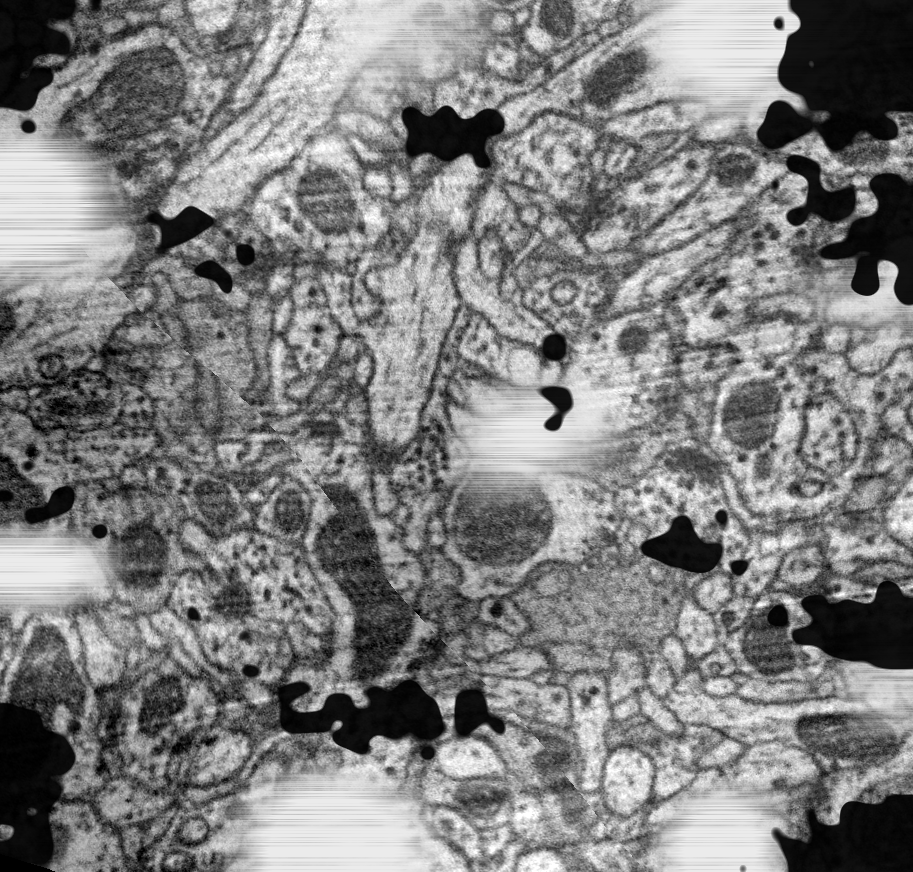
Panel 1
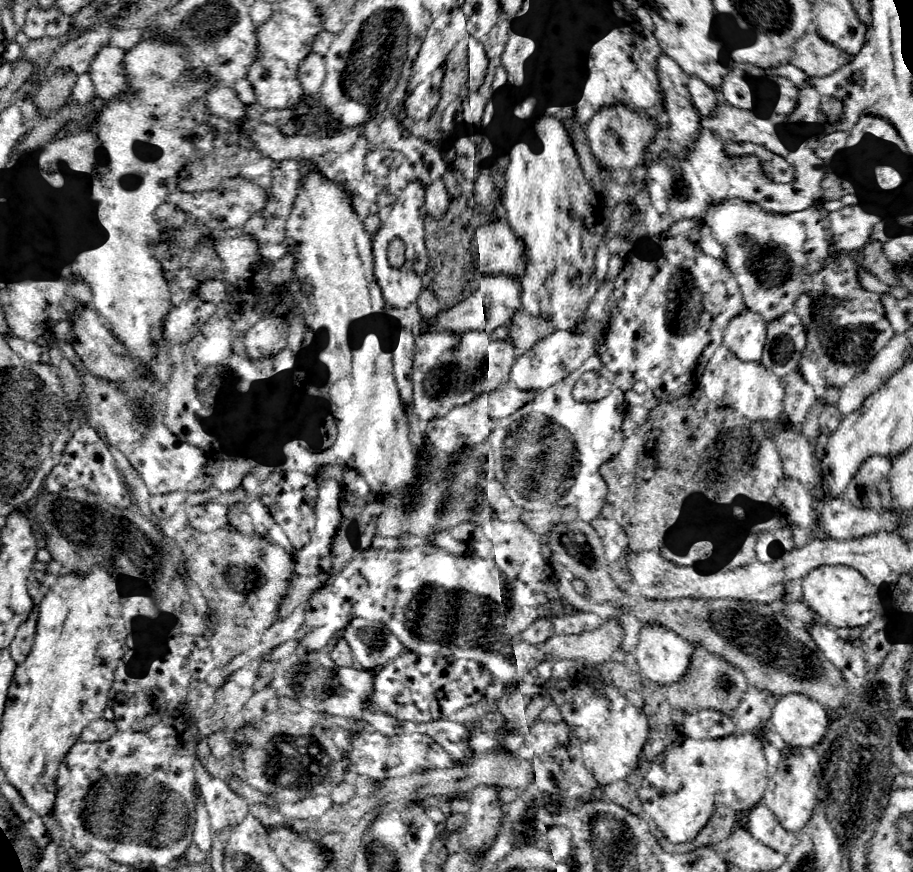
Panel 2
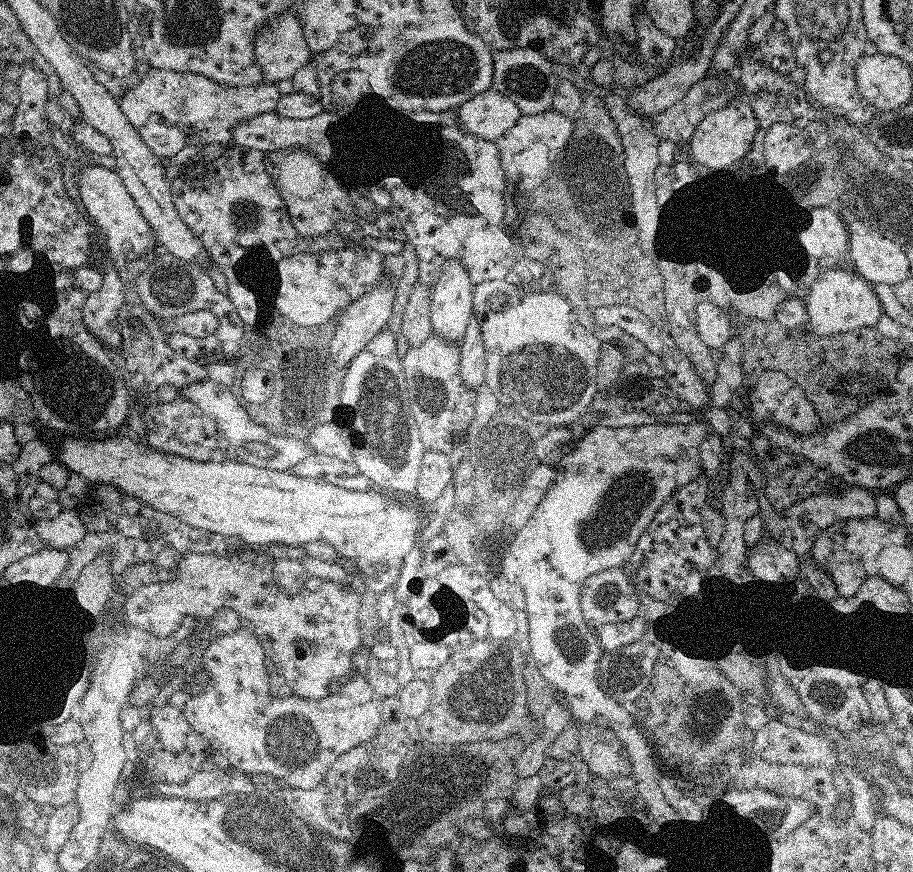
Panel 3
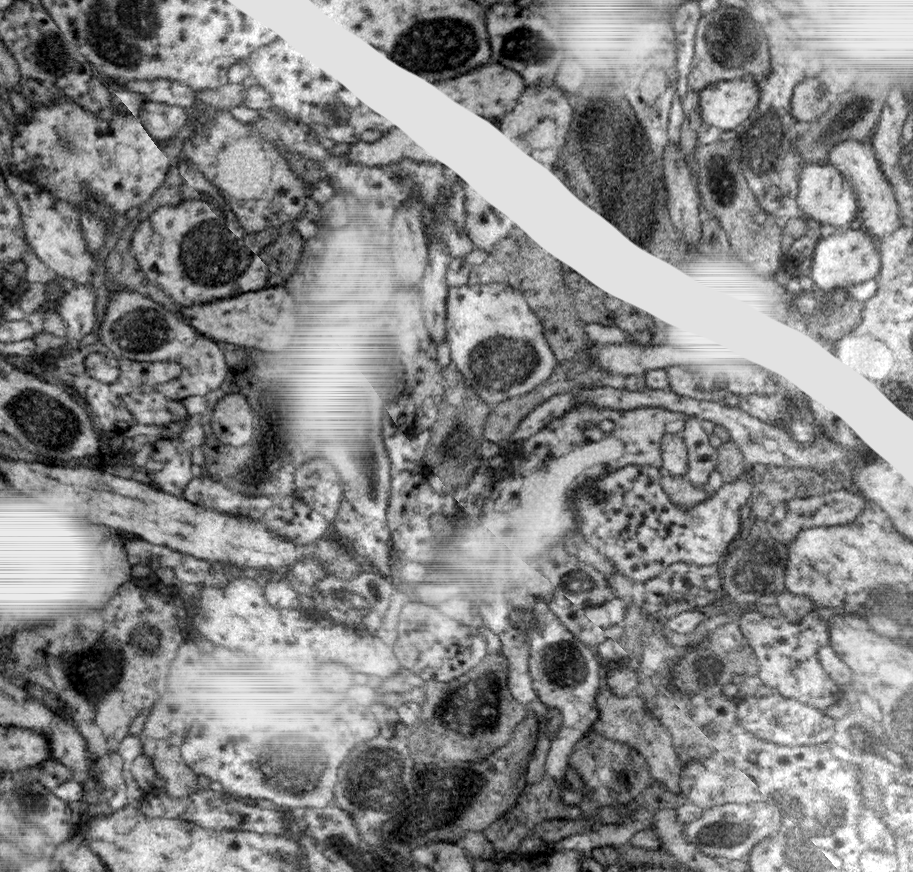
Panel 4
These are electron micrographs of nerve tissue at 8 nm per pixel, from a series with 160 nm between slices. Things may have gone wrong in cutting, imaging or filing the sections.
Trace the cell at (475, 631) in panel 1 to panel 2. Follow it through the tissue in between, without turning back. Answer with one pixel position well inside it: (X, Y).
(880, 561)

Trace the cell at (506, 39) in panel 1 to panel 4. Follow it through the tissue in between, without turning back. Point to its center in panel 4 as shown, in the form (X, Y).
(169, 462)

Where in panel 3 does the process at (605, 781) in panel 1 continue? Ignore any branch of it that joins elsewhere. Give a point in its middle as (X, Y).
(724, 138)

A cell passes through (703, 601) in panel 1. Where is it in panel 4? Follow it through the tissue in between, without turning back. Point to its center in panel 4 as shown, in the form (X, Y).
(489, 92)

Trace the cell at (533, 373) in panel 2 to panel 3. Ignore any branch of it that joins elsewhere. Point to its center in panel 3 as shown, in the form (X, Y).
(452, 299)

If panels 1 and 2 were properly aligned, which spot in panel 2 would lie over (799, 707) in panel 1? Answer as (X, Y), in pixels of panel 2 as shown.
(905, 376)

